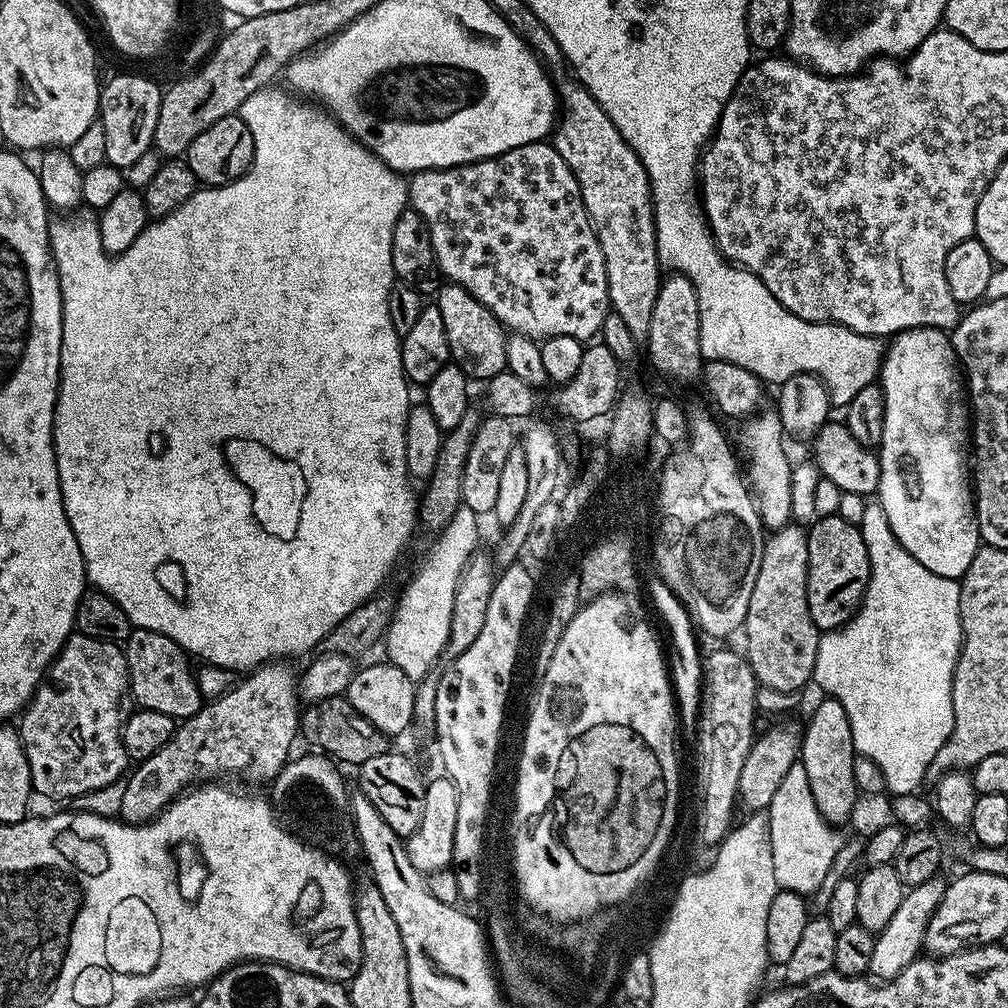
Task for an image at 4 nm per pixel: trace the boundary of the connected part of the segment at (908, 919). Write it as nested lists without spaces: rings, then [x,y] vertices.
[[[934,875],[926,882],[911,885],[905,891],[898,910],[894,912],[894,918],[890,918],[890,922],[876,936],[874,955],[870,958],[868,971],[877,981],[887,982],[894,979],[921,955],[926,938],[926,926],[930,926],[930,918],[944,897],[946,884],[940,879],[939,875]]]

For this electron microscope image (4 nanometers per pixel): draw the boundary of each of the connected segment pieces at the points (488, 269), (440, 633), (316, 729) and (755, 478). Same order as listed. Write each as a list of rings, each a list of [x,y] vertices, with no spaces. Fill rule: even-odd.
[[[537,142],[518,146],[514,150],[504,152],[489,160],[479,160],[473,164],[463,164],[457,168],[435,168],[425,172],[411,173],[408,185],[408,204],[411,211],[417,212],[426,222],[430,230],[430,242],[434,246],[436,265],[440,267],[440,275],[445,281],[462,286],[486,306],[509,333],[517,332],[529,336],[531,340],[543,342],[551,336],[569,336],[581,342],[591,341],[599,337],[602,322],[610,314],[608,301],[606,258],[602,254],[602,246],[596,237],[591,218],[583,205],[582,194],[579,193],[578,182],[570,166],[559,156],[559,152],[548,142]]]
[[[461,506],[444,531],[435,537],[436,545],[424,560],[424,565],[412,576],[408,596],[400,596],[396,612],[386,633],[387,659],[419,682],[433,671],[432,667],[444,654],[450,634],[450,614],[454,614],[454,590],[466,562],[481,547],[480,524],[477,513]]]
[[[347,695],[331,696],[325,700],[309,703],[300,718],[299,735],[313,744],[317,753],[323,754],[341,765],[359,766],[378,754],[390,751],[390,737],[378,730],[348,701]],[[341,760],[341,761],[340,761]],[[344,763],[344,764],[343,764]]]
[[[765,410],[757,411],[755,414],[747,417],[743,421],[744,429],[740,432],[740,448],[739,451],[742,453],[744,451],[744,456],[748,459],[748,468],[746,464],[746,480],[750,485],[750,491],[756,501],[756,510],[760,514],[760,523],[764,525],[765,529],[775,530],[777,528],[785,528],[787,524],[792,520],[792,511],[790,510],[790,474],[792,473],[793,461],[791,459],[788,460],[788,452],[784,449],[784,443],[786,443],[786,437],[784,434],[784,427],[780,425],[780,415],[776,413],[775,410],[768,410],[768,412],[764,412]]]

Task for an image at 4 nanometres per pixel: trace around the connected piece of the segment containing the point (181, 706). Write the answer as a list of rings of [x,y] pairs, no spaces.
[[[133,627],[126,641],[126,655],[128,677],[132,683],[132,698],[140,708],[158,710],[158,714],[170,714],[178,722],[198,714],[202,697],[194,668],[192,672],[193,661],[189,653],[179,648],[170,638],[166,638],[166,634]]]

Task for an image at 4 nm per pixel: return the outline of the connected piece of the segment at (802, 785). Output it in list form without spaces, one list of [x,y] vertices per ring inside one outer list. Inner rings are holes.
[[[797,762],[790,768],[790,772],[774,792],[771,806],[766,811],[777,889],[803,896],[812,895],[828,874],[834,857],[844,843],[844,838],[822,818],[810,792],[810,782],[803,764]]]

